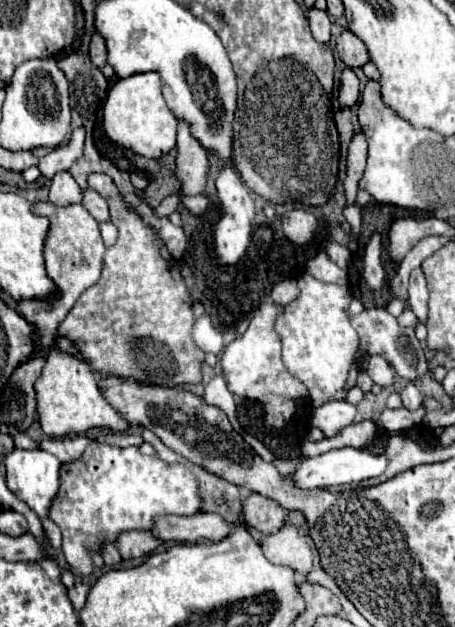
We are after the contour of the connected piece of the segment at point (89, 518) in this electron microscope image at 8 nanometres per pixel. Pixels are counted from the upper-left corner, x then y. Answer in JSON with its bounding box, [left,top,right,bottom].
[48,439,200,577]

